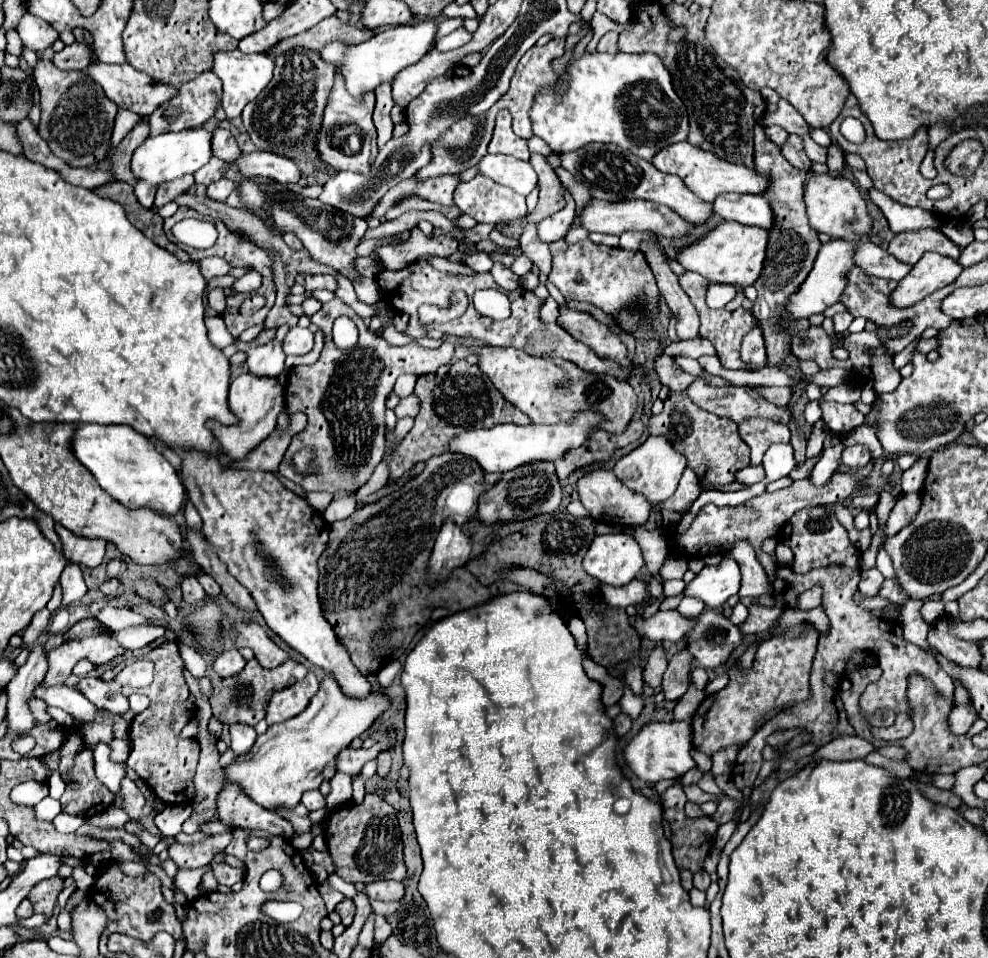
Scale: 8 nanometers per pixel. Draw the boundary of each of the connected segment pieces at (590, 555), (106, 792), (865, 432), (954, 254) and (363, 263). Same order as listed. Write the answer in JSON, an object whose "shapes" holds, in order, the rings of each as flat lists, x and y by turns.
{"shapes":[[[627,534,595,536,583,558,585,572,609,586,625,586,643,564,637,540]],[[83,748,75,760,71,772,63,774,63,778,73,778,79,782,79,790,69,790,61,796,63,812,77,816,77,818,91,818,105,808,109,808,115,800,111,790,101,784,93,770,93,756,91,750]],[[861,424,855,430,851,430,851,434,843,434,841,442,843,442,843,446,865,444,871,450,873,458,883,458,883,448,877,438,877,432,879,432,877,424]],[[925,228,925,230,915,230,915,232,901,232,895,234,895,238,889,244,889,252,905,264,915,264,925,252,939,252,949,258,959,258,961,248,951,242,943,232,935,228]],[[373,255,368,257,358,257,356,259,356,270,363,276,374,278,378,272,377,264,384,266,382,260,375,260]]]}

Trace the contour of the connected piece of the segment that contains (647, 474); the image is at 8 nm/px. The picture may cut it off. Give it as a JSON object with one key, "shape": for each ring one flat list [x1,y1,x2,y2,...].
{"shape":[[651,436,639,448,635,448,627,456,623,456,613,468,615,476,623,484,627,484,629,490,643,494,651,504,659,504,659,502,667,500,669,496,673,496,683,470,685,470,685,458,673,450,671,442,667,438,651,438]]}

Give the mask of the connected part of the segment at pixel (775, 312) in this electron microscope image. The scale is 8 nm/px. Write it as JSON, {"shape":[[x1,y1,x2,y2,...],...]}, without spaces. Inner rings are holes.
{"shape":[[755,124,755,168,759,174,767,174,771,178,767,190,761,194,771,202,773,214,775,214,775,226,769,232,769,242,767,242,767,262,763,264,763,274,755,282,757,290,757,300,753,302,753,316,757,318,761,330,763,330,763,340,767,346,767,366,783,368,785,358,791,356,791,340,789,332,783,330,781,322,781,310,787,298,799,288,799,284,807,278,809,270,813,268,813,262,819,252,819,238,817,232,809,226,807,214,805,214,805,204,803,204,803,182,807,178,805,170,799,170,791,166,783,154,781,148,777,148,767,136,761,124]]}

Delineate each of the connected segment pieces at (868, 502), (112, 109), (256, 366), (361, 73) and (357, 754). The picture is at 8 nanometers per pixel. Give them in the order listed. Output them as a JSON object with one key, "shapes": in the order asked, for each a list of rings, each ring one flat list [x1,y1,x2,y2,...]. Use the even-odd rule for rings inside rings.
{"shapes":[[[873,494,868,497,867,495,857,495,853,498,851,506,861,507,862,509,871,509,876,505,876,502,879,501,879,494]],[[39,60,33,76,41,94,41,122,37,132,49,144,51,152,69,166,95,166,101,162,111,144,117,106,85,72,59,70,51,60]],[[269,342,265,346,243,346,247,354,249,374,277,378,285,372,285,354,281,350,281,342]],[[427,18,427,20,421,20,417,24,395,26,395,28,381,30,373,38,369,38,367,42,361,42,361,44,355,44,355,46,345,46,341,42,331,42,329,46,325,46,321,50,321,58,325,62,329,62,337,70,337,74,343,76,347,92,353,98,359,98,359,96,375,90,379,84,389,82,399,70,419,62,429,52,429,46,433,42,435,32,437,32,435,20]],[[377,742,375,746,371,746,369,750,365,748,343,748,339,754,337,754,337,772,343,772,343,774,349,774,349,776,355,776,361,766,367,762,367,760,373,760,381,750,387,750,387,744,383,742]]]}

